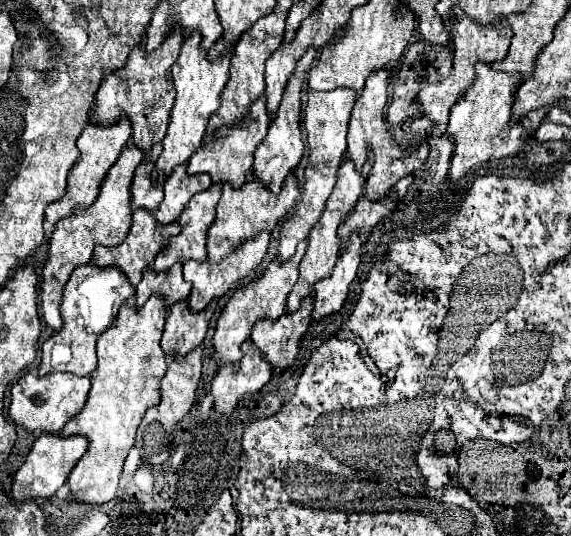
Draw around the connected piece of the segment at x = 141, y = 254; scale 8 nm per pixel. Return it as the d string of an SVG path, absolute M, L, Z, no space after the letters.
M135 210L127 238L125 238L119 246L115 246L115 248L97 246L91 262L93 262L95 266L107 266L107 268L109 268L109 266L115 266L115 268L119 268L123 274L127 274L131 286L137 286L139 280L143 278L143 272L151 266L151 260L155 260L155 256L157 256L157 254L169 244L169 240L171 240L173 236L177 236L177 234L179 234L179 224L177 224L177 222L163 226L163 224L155 222L153 212L149 212L149 210Z

